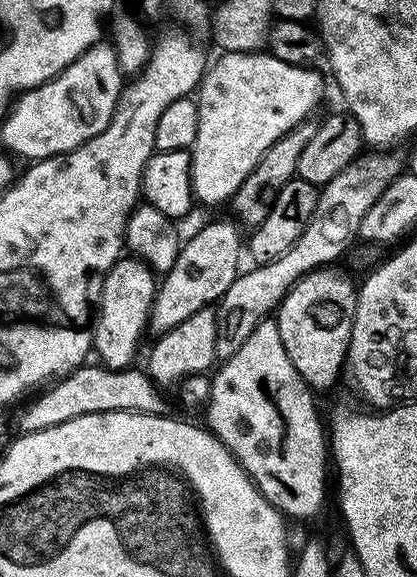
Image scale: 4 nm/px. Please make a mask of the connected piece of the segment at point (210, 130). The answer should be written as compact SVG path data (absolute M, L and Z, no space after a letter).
M271 52L225 53L219 54L216 62L211 62L205 72L203 81L198 86L198 135L190 150L192 166L192 195L197 202L204 205L220 205L231 202L232 196L242 187L244 180L254 171L254 167L262 159L262 155L286 131L290 131L298 123L309 120L313 116L316 104L324 93L324 81L320 78L320 69L306 65L286 63L273 57Z

